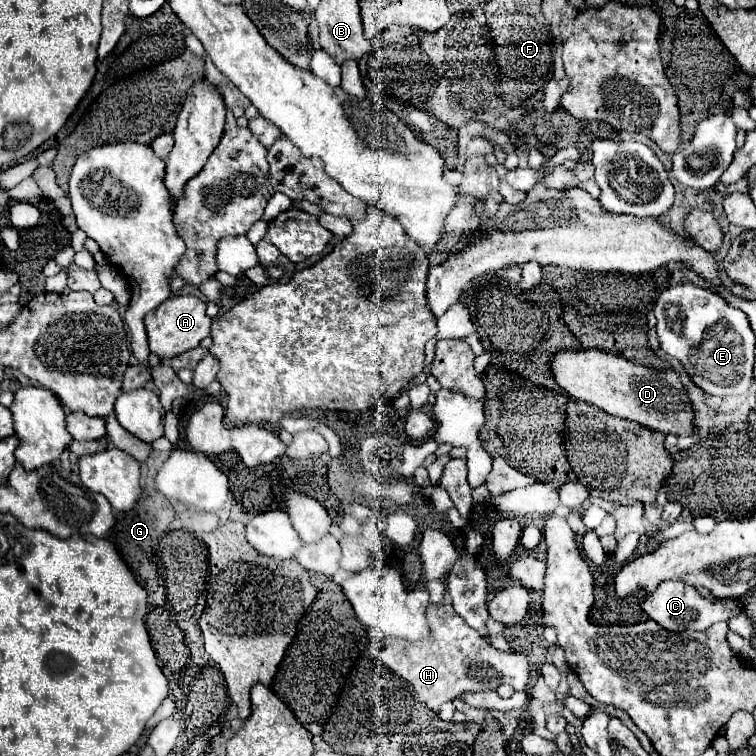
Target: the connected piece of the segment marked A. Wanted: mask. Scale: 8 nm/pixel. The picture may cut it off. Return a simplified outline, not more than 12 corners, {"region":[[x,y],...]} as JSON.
{"region":[[172,295],[146,313],[150,351],[174,357],[210,335],[206,301]]}

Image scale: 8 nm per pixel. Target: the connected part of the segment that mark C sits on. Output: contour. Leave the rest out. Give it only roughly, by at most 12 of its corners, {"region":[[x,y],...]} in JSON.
{"region":[[664,581],[642,609],[668,631],[704,631],[740,613],[732,599],[704,599]]}

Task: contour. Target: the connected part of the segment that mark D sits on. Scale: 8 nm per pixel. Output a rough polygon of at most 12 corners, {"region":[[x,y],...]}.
{"region":[[600,349],[550,365],[574,399],[662,431],[694,433],[680,375]]}

